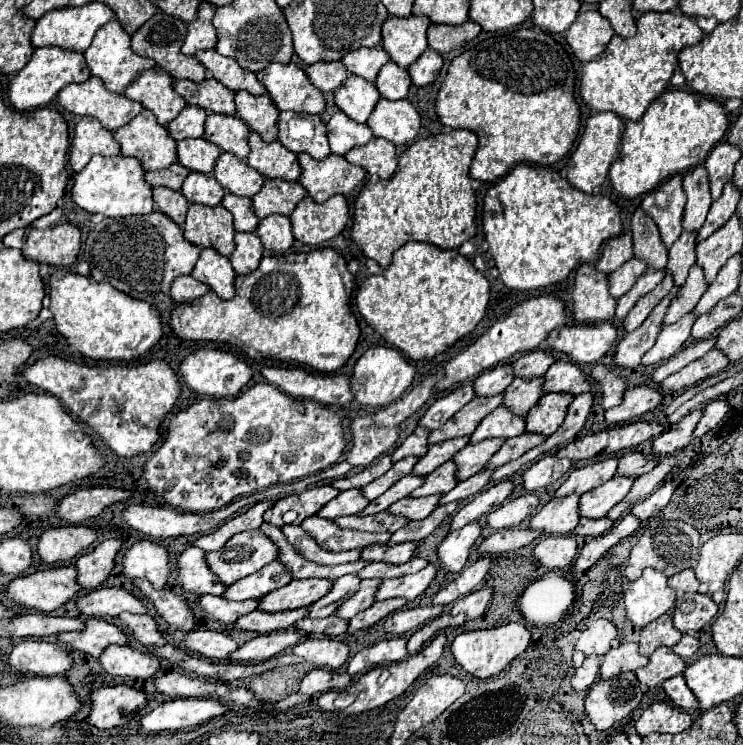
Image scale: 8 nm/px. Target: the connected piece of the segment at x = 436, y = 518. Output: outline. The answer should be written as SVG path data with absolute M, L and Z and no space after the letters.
M449 502L449 504L439 506L439 508L437 508L433 514L429 514L427 518L417 520L417 522L409 522L405 528L397 530L397 532L391 536L389 544L399 544L399 542L409 542L409 540L423 540L423 538L427 538L435 528L441 526L441 522L443 522L447 516L451 516L451 514L457 510L457 506L459 506L459 502Z

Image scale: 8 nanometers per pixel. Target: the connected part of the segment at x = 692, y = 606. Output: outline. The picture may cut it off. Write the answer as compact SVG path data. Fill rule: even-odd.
M683 594L675 600L673 624L683 634L699 632L717 616L717 610L717 604L707 594Z

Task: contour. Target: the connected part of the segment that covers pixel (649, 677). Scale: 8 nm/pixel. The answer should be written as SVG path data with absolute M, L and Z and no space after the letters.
M657 648L649 656L649 664L635 670L635 676L645 686L659 686L667 678L681 674L685 670L685 660L677 656L671 648Z

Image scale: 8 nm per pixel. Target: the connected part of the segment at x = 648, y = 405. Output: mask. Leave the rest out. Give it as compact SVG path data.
M635 386L625 392L625 400L619 406L613 406L605 412L609 424L625 424L643 416L645 412L655 410L663 400L663 392L655 386Z

